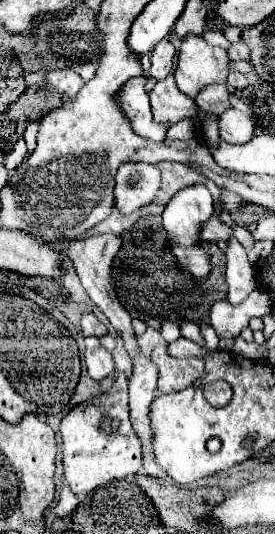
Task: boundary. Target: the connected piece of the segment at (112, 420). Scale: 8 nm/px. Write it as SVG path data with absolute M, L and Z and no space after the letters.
M118 374L118 376L116 376L116 402L108 402L106 398L110 398L110 396L102 396L102 398L98 398L98 402L96 402L96 400L92 400L92 402L84 402L84 404L74 406L74 408L72 408L72 410L70 410L70 412L62 418L62 422L60 422L64 478L66 478L66 482L70 484L70 490L72 490L74 494L88 494L88 492L90 492L90 490L94 490L96 486L102 486L102 484L106 484L106 482L110 482L110 480L124 478L124 476L132 476L132 474L136 474L136 472L140 470L140 466L142 466L142 450L140 450L140 440L138 440L138 438L134 438L132 424L130 424L130 418L128 418L128 414L130 414L130 410L128 410L128 378L126 378L126 376L122 376L122 374Z

